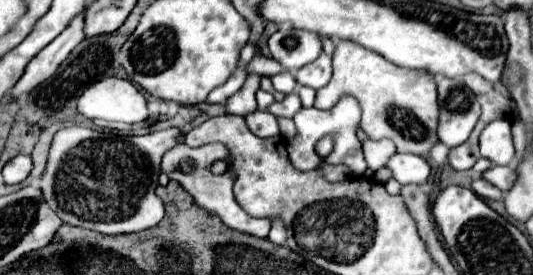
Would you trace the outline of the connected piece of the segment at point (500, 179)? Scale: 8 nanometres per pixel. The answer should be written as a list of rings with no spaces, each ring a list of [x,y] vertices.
[[[492,167],[486,173],[482,173],[486,181],[496,185],[502,191],[508,191],[512,187],[512,181],[516,181],[516,169],[514,167]]]

